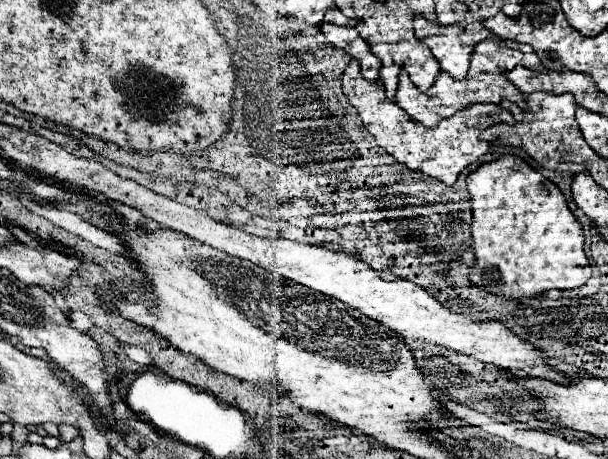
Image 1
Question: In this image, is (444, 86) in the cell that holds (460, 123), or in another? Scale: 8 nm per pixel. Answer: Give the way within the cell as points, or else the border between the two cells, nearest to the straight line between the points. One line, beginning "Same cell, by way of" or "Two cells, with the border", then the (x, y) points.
Two cells, with the border (396, 102), (415, 122), (420, 122), (427, 128), (437, 127), (442, 121), (454, 116), (461, 110), (466, 110), (469, 106), (490, 103), (501, 104)

